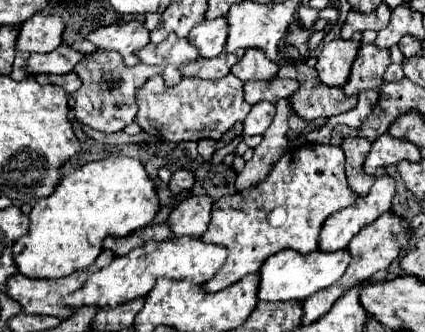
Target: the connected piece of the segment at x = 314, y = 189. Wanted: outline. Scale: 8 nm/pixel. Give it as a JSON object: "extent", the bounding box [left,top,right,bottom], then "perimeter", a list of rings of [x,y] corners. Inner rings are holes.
{"extent":[202,143,356,291],"perimeter":[[[304,143],[288,149],[264,181],[214,203],[212,219],[202,241],[224,245],[230,253],[224,267],[204,285],[206,291],[226,289],[238,279],[258,273],[264,261],[282,249],[294,249],[298,253],[318,249],[324,221],[332,213],[352,205],[356,197],[344,173],[344,153],[340,147]]]}

